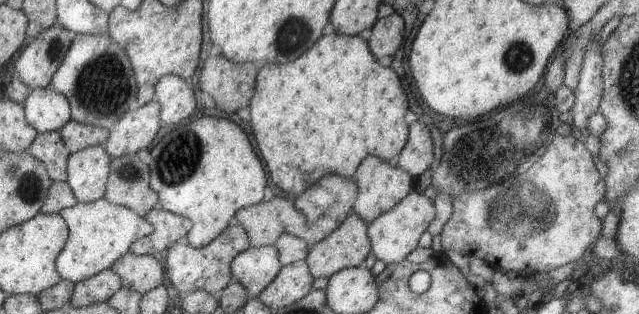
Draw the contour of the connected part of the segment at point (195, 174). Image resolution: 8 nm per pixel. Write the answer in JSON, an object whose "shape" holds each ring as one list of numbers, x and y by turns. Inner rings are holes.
{"shape":[[201,117,193,123,179,125,151,149,149,187,158,195,157,208,192,221,186,233,192,248,202,248,214,240,233,222,234,213,242,207,258,204,263,199,267,177,259,157,237,124,223,118]]}

